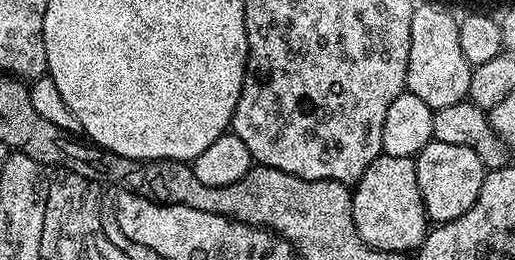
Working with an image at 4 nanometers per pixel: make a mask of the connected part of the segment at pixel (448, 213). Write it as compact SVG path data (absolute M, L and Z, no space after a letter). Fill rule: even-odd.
M432 139L414 159L418 174L418 190L422 194L424 209L428 212L429 221L433 225L445 224L454 218L462 218L462 214L466 214L466 210L470 210L470 206L474 206L474 202L482 190L486 169L482 158L478 158L478 154L474 154L474 150L470 150L470 146L454 146L450 142L438 142Z

